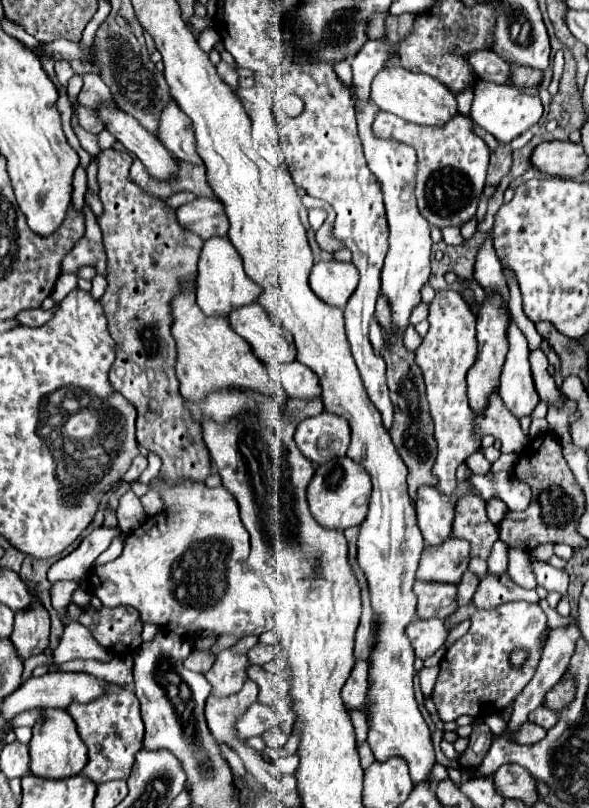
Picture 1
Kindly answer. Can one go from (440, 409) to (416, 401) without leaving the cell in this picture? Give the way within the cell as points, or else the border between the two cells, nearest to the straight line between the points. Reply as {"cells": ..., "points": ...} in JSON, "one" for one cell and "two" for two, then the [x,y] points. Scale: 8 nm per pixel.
{"cells":"two","points":[[415,352],[415,361],[421,368],[426,385],[426,396],[434,423],[434,436],[438,445],[437,458],[434,464]]}

